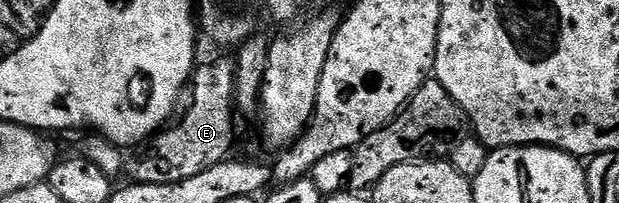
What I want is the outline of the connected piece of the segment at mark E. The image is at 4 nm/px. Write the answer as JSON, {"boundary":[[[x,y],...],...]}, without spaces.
{"boundary":[[[234,60],[219,61],[216,65],[200,64],[191,75],[189,97],[191,102],[187,110],[170,127],[164,127],[146,143],[140,144],[135,153],[126,158],[125,173],[132,182],[140,185],[164,185],[165,183],[181,183],[185,179],[193,179],[201,175],[201,171],[209,171],[217,163],[228,160],[232,156],[231,148],[235,145],[235,63]]]}

